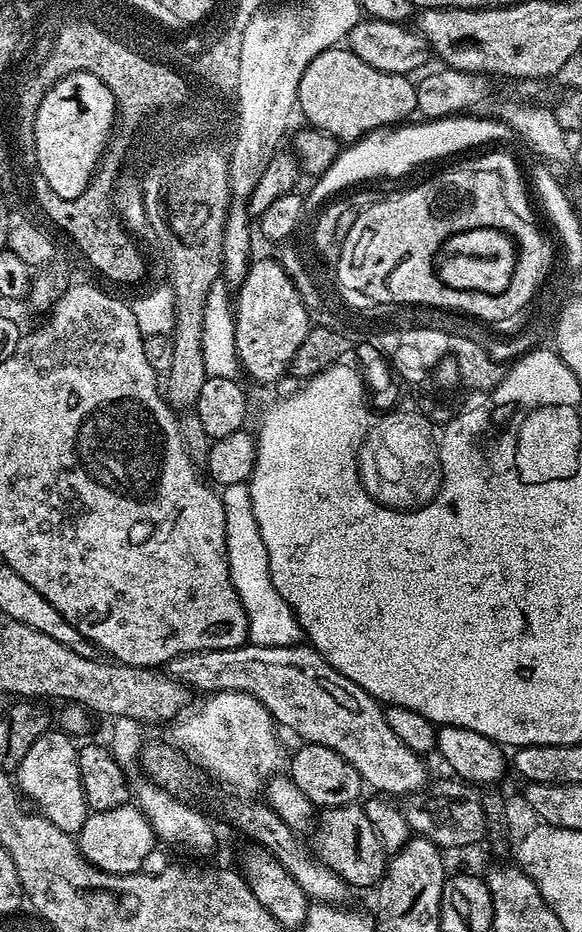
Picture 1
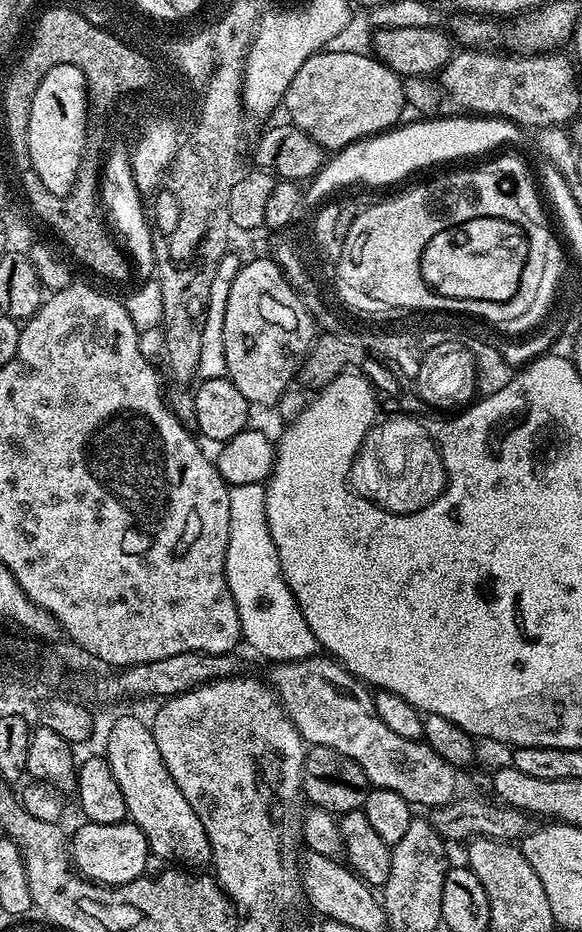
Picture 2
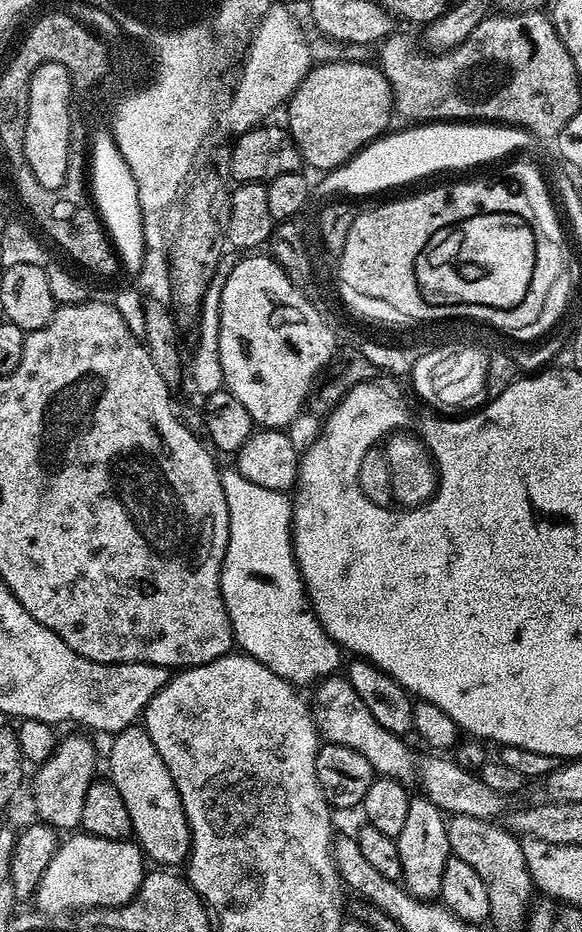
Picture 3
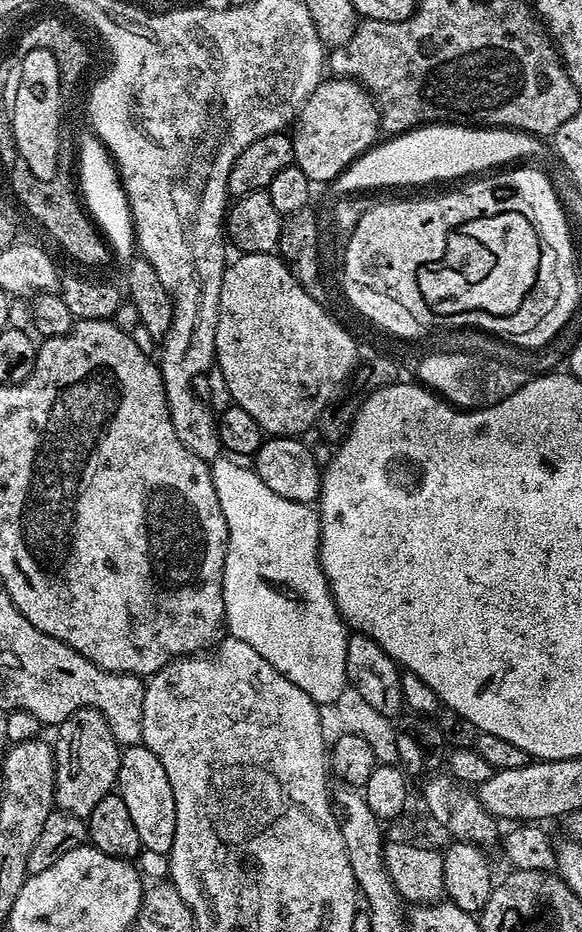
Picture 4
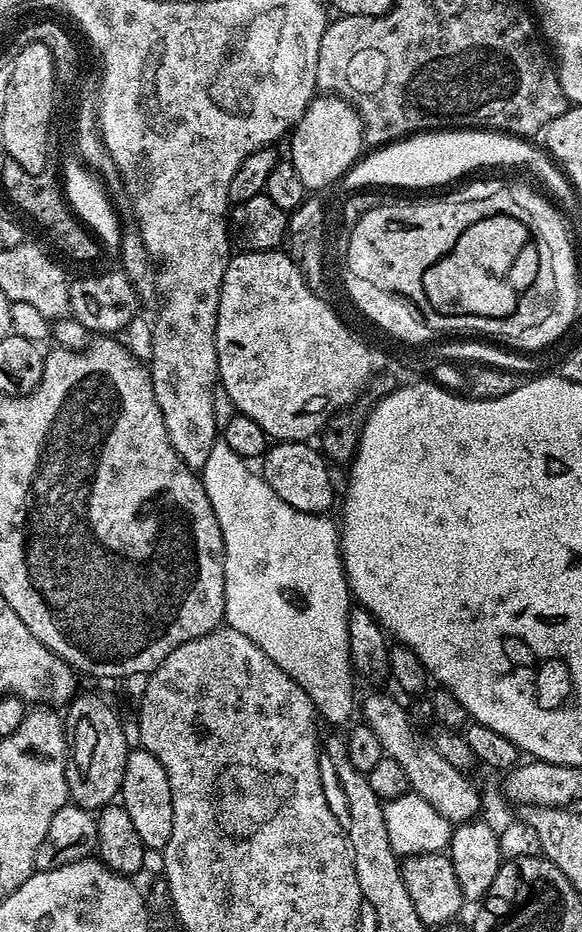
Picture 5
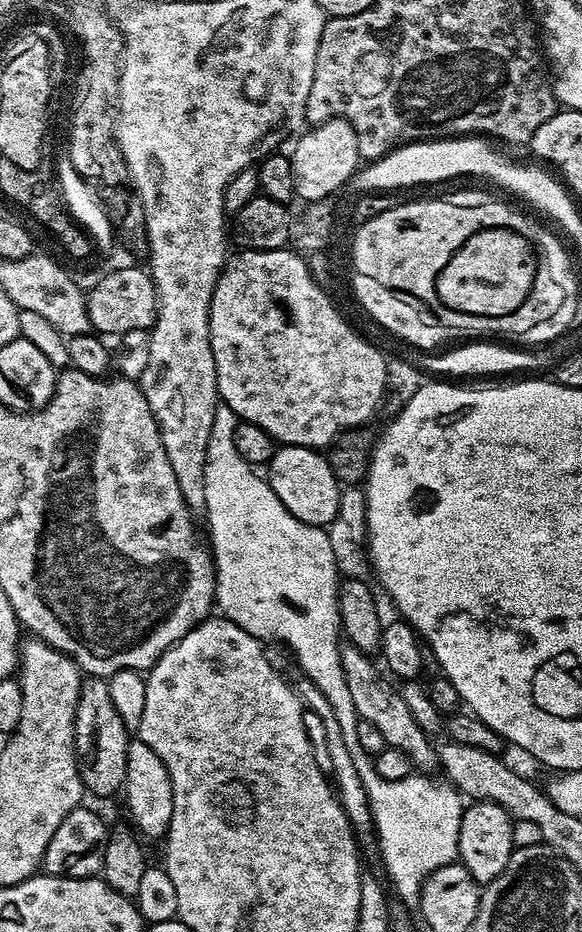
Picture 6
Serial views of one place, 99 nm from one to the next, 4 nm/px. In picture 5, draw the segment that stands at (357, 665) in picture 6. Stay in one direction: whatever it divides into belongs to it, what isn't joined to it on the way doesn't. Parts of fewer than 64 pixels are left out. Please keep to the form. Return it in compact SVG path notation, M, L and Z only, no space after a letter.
M384 692L370 693L364 700L362 720L370 726L370 730L374 730L374 734L378 734L378 742L382 742L384 755L394 758L394 762L402 766L409 789L430 802L430 806L434 806L434 810L438 810L438 814L442 814L442 818L446 818L449 824L466 824L481 815L480 794L468 781L469 777L450 766L450 762L446 762L446 758L438 754L431 742L423 740L416 733L407 710L394 697L387 696Z

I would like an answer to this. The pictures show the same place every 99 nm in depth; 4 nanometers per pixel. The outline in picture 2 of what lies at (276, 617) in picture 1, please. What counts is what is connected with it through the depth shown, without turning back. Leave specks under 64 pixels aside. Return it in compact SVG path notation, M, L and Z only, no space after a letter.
M264 484L229 487L230 494L230 538L226 550L224 573L230 586L230 594L234 598L234 606L238 606L240 619L240 634L243 643L249 644L260 656L265 656L268 662L283 662L285 660L305 660L317 655L318 645L310 626L306 626L306 618L302 618L302 610L284 581L284 575L278 562L278 550L274 546L274 538L266 522L264 509Z

